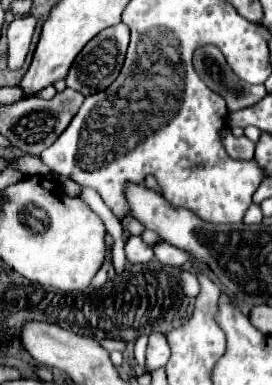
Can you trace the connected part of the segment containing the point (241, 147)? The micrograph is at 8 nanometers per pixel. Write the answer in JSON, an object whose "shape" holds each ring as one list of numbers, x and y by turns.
{"shape":[[226,129,226,133,222,135,222,145,226,149,228,155,232,155,234,159,252,159,254,157,254,143,248,137,234,137,230,129]]}

